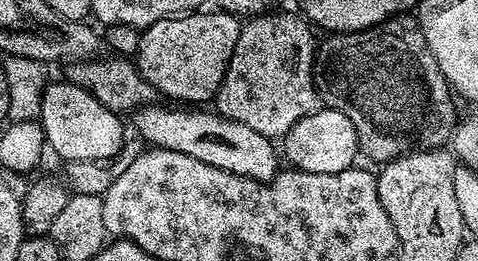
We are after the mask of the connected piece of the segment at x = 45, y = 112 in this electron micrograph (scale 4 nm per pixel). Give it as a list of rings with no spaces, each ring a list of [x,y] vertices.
[[[51,81],[43,88],[41,113],[37,122],[43,128],[46,146],[50,150],[52,147],[63,161],[113,157],[125,142],[123,123],[119,119],[122,118],[116,112],[105,109],[97,97],[77,85],[66,81]]]

